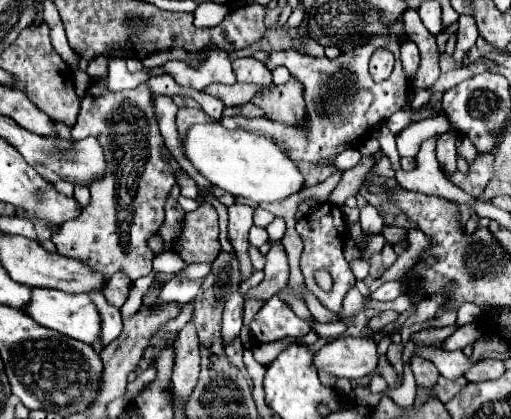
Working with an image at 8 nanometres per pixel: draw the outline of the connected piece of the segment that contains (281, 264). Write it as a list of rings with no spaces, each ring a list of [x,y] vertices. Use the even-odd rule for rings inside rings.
[[[276,244],[266,254],[266,268],[264,268],[264,280],[258,286],[252,286],[248,294],[258,300],[272,298],[278,290],[282,290],[288,282],[288,260],[282,244]]]

